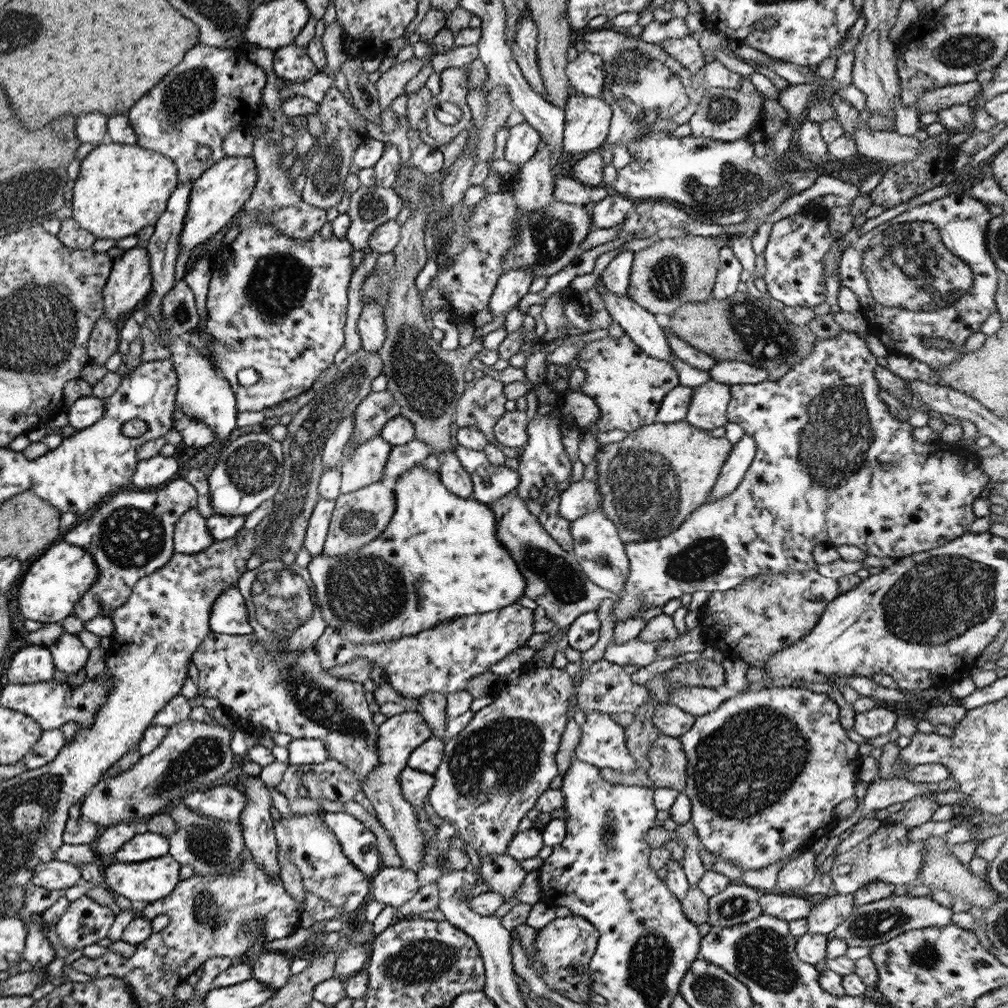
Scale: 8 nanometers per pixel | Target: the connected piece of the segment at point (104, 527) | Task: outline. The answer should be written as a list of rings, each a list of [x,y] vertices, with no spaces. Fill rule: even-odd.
[[[173,478],[162,486],[148,490],[137,490],[134,487],[124,488],[103,500],[91,512],[63,534],[62,540],[67,544],[81,547],[96,564],[98,577],[71,608],[71,615],[81,622],[97,616],[111,616],[115,608],[123,604],[132,591],[134,584],[144,576],[155,572],[163,566],[174,553],[172,532],[178,518],[188,509],[196,505],[196,490],[185,479]]]

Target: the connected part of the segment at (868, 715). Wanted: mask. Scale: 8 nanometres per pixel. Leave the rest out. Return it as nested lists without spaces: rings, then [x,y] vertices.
[[[879,705],[854,714],[852,729],[865,739],[875,738],[895,727],[896,714]]]

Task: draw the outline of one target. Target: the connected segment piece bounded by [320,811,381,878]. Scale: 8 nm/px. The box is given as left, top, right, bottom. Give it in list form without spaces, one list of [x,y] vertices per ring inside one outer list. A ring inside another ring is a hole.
[[[323,812],[322,823],[337,839],[346,859],[367,878],[372,877],[380,866],[376,850],[376,836],[352,815],[342,812]]]

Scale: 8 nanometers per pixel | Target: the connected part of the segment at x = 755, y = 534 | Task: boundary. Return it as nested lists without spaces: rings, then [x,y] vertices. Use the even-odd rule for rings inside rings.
[[[840,330],[834,337],[816,341],[811,352],[794,367],[791,367],[777,381],[763,381],[757,384],[734,384],[729,387],[730,399],[726,406],[726,418],[729,423],[735,423],[742,428],[742,433],[750,436],[755,443],[754,459],[747,467],[737,488],[727,496],[713,502],[703,502],[685,520],[673,530],[668,530],[666,536],[660,539],[633,541],[624,544],[624,551],[628,558],[628,575],[623,584],[622,593],[614,604],[613,614],[615,622],[636,618],[640,612],[649,608],[662,607],[670,598],[680,598],[682,594],[691,594],[697,590],[705,592],[726,591],[736,584],[742,583],[747,577],[758,574],[775,574],[786,572],[803,572],[816,569],[811,549],[819,545],[839,546],[851,545],[862,550],[866,555],[885,558],[885,565],[890,565],[899,557],[909,556],[916,552],[923,552],[938,547],[965,533],[966,527],[973,522],[971,503],[978,498],[978,494],[990,481],[981,470],[977,456],[950,457],[934,452],[933,442],[923,444],[911,439],[913,427],[905,421],[897,421],[891,417],[883,401],[878,395],[878,384],[874,377],[877,366],[875,357],[869,352],[858,332]]]

